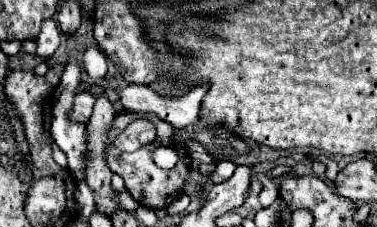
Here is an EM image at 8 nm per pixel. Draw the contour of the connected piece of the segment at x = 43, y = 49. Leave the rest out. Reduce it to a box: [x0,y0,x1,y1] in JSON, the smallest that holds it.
[36,19,60,59]

